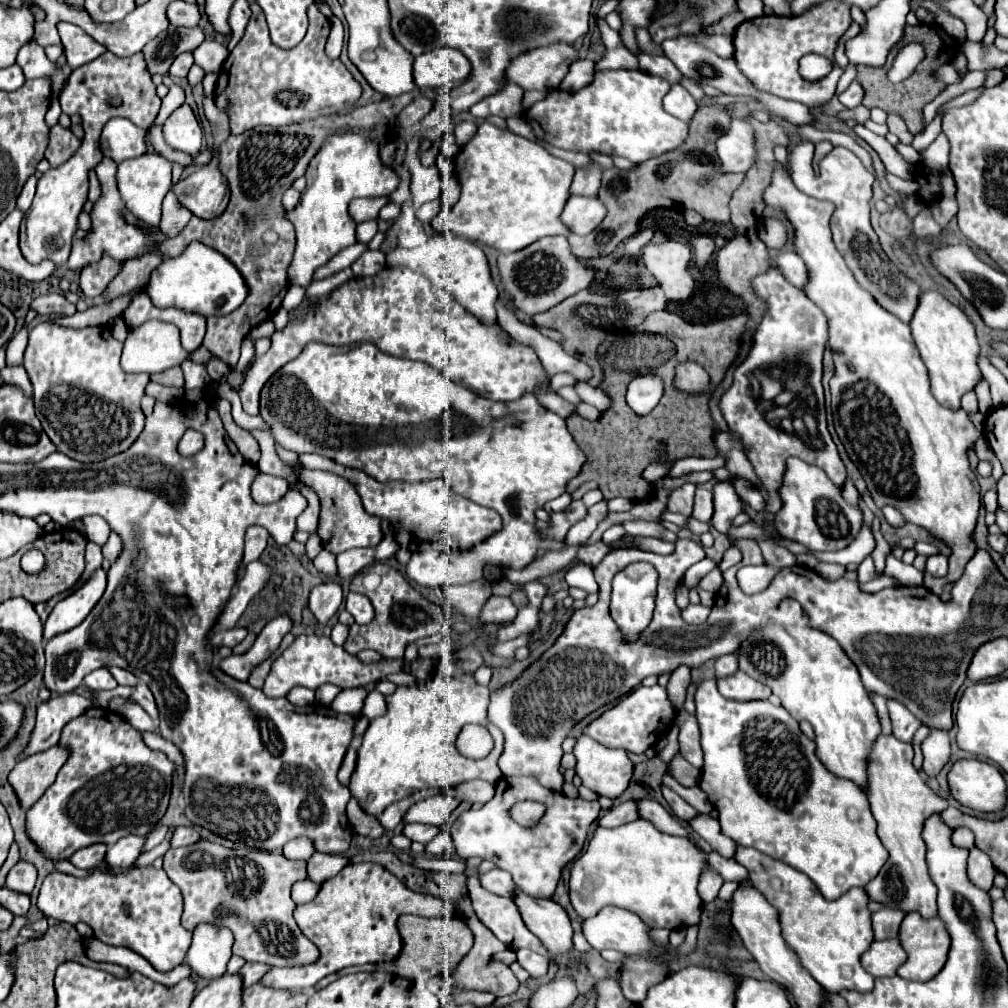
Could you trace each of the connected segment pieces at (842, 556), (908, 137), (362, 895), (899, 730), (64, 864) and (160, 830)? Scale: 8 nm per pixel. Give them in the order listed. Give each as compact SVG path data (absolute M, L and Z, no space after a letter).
M862 522L862 530L860 536L854 538L854 542L848 544L848 548L840 550L840 552L816 552L814 556L821 562L834 562L834 564L842 564L842 566L858 566L866 556L872 554L876 542L874 542L874 534L868 522Z
M888 114L888 118L886 118L886 124L888 124L888 128L890 128L890 132L892 134L896 134L898 138L900 138L900 142L902 144L910 144L912 142L912 134L908 134L908 128L904 126L904 120L898 116L898 114Z
M348 864L342 872L322 884L312 902L296 906L294 910L294 918L300 930L320 950L318 960L306 966L282 970L272 968L262 978L262 982L268 982L268 986L276 988L304 990L312 988L318 980L342 968L370 962L390 962L400 952L400 934L396 922L402 914L442 916L450 914L450 910L440 898L408 890L394 874L390 874L380 864Z
M888 702L888 710L892 718L892 734L902 742L912 742L912 736L920 728L920 722L916 722L916 718L912 718L912 714L908 714L908 710L898 702Z
M66 858L66 860L56 860L54 862L54 868L58 870L58 872L66 872L66 874L72 874L72 876L88 876L92 870L88 870L88 872L84 872L84 870L78 870L76 866L72 866L72 862Z
M158 824L158 826L148 834L148 846L144 846L144 850L150 850L150 848L154 848L156 844L160 844L160 842L164 840L166 832L168 832L168 826L166 826L166 824Z

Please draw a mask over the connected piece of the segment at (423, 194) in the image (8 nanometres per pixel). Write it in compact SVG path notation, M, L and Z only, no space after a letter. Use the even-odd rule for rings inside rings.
M408 152L406 164L412 172L412 204L420 208L424 202L430 202L440 192L440 172L436 166L422 166L416 152Z

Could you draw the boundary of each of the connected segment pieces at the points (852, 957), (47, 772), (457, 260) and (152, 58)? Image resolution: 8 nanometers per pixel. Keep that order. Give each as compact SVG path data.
M736 848L736 860L750 870L750 882L774 902L780 912L782 934L788 946L798 954L802 966L826 992L838 994L842 990L872 990L874 978L860 964L860 956L874 942L870 920L872 912L868 910L870 900L864 888L852 888L838 900L826 900L806 874L764 856L754 848Z
M52 746L50 750L26 756L10 772L8 780L16 790L22 808L30 808L40 800L46 788L56 780L58 770L68 760L68 748Z
M436 234L434 238L428 240L426 246L420 248L396 248L386 254L388 264L400 264L408 266L416 272L426 274L434 284L446 288L452 292L452 296L468 308L472 314L476 314L484 324L496 324L496 310L494 310L494 300L498 298L498 290L492 282L490 276L490 266L484 256L484 252L470 240L454 236L454 234Z
M170 26L162 34L158 34L154 40L150 40L142 50L150 76L154 74L164 76L178 54L192 52L202 42L204 42L204 34L198 26L192 30Z

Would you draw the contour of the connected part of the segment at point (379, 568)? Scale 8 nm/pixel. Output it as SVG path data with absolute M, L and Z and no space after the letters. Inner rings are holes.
M376 562L372 566L368 566L366 570L358 572L358 576L354 576L350 582L350 590L370 598L370 602L374 606L374 620L364 626L360 626L360 624L350 626L350 634L344 642L344 650L348 654L358 654L360 650L370 648L388 658L404 658L404 648L410 642L432 636L442 628L442 618L444 618L442 606L424 598L416 588L412 588L412 584L396 568L392 568L388 564ZM366 574L379 576L381 578L380 586L372 591L366 590L364 584L362 586L362 580Z

